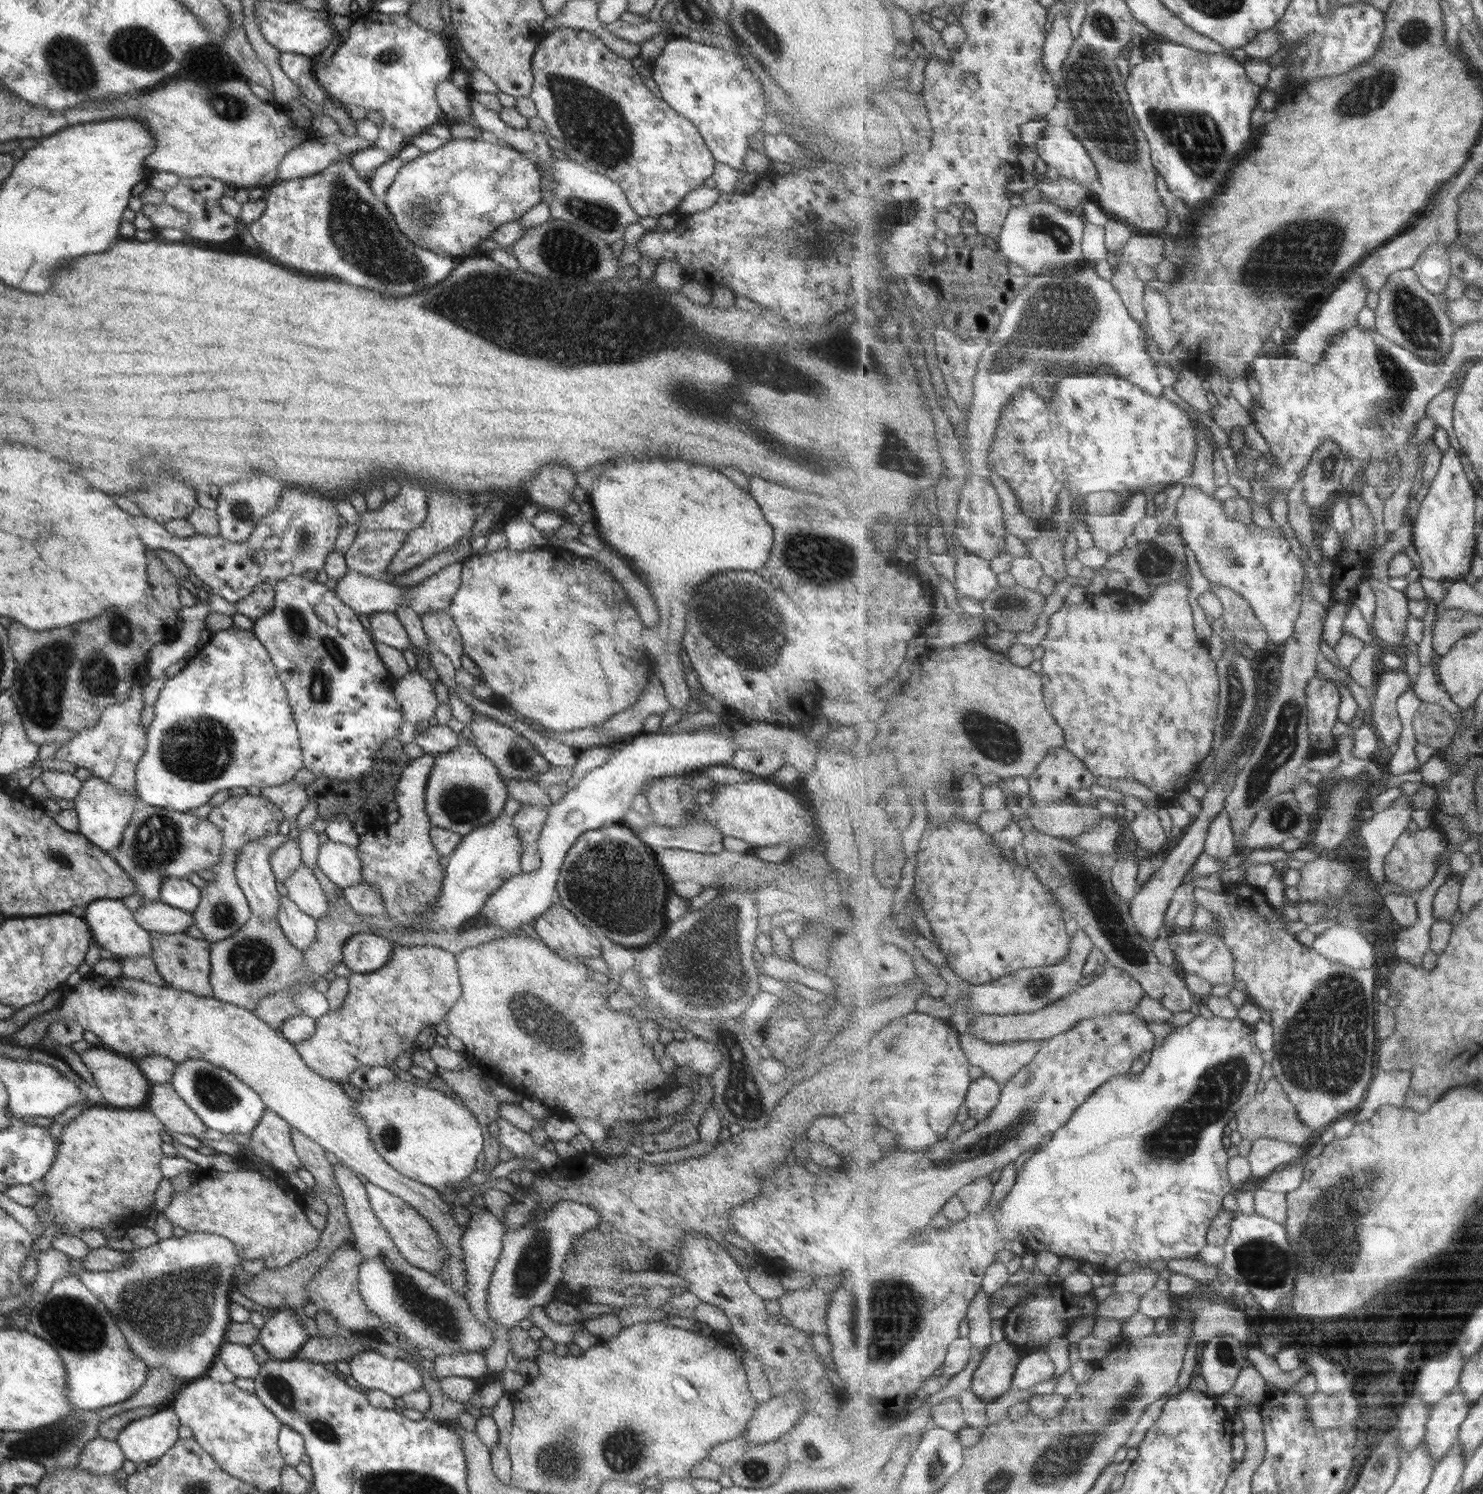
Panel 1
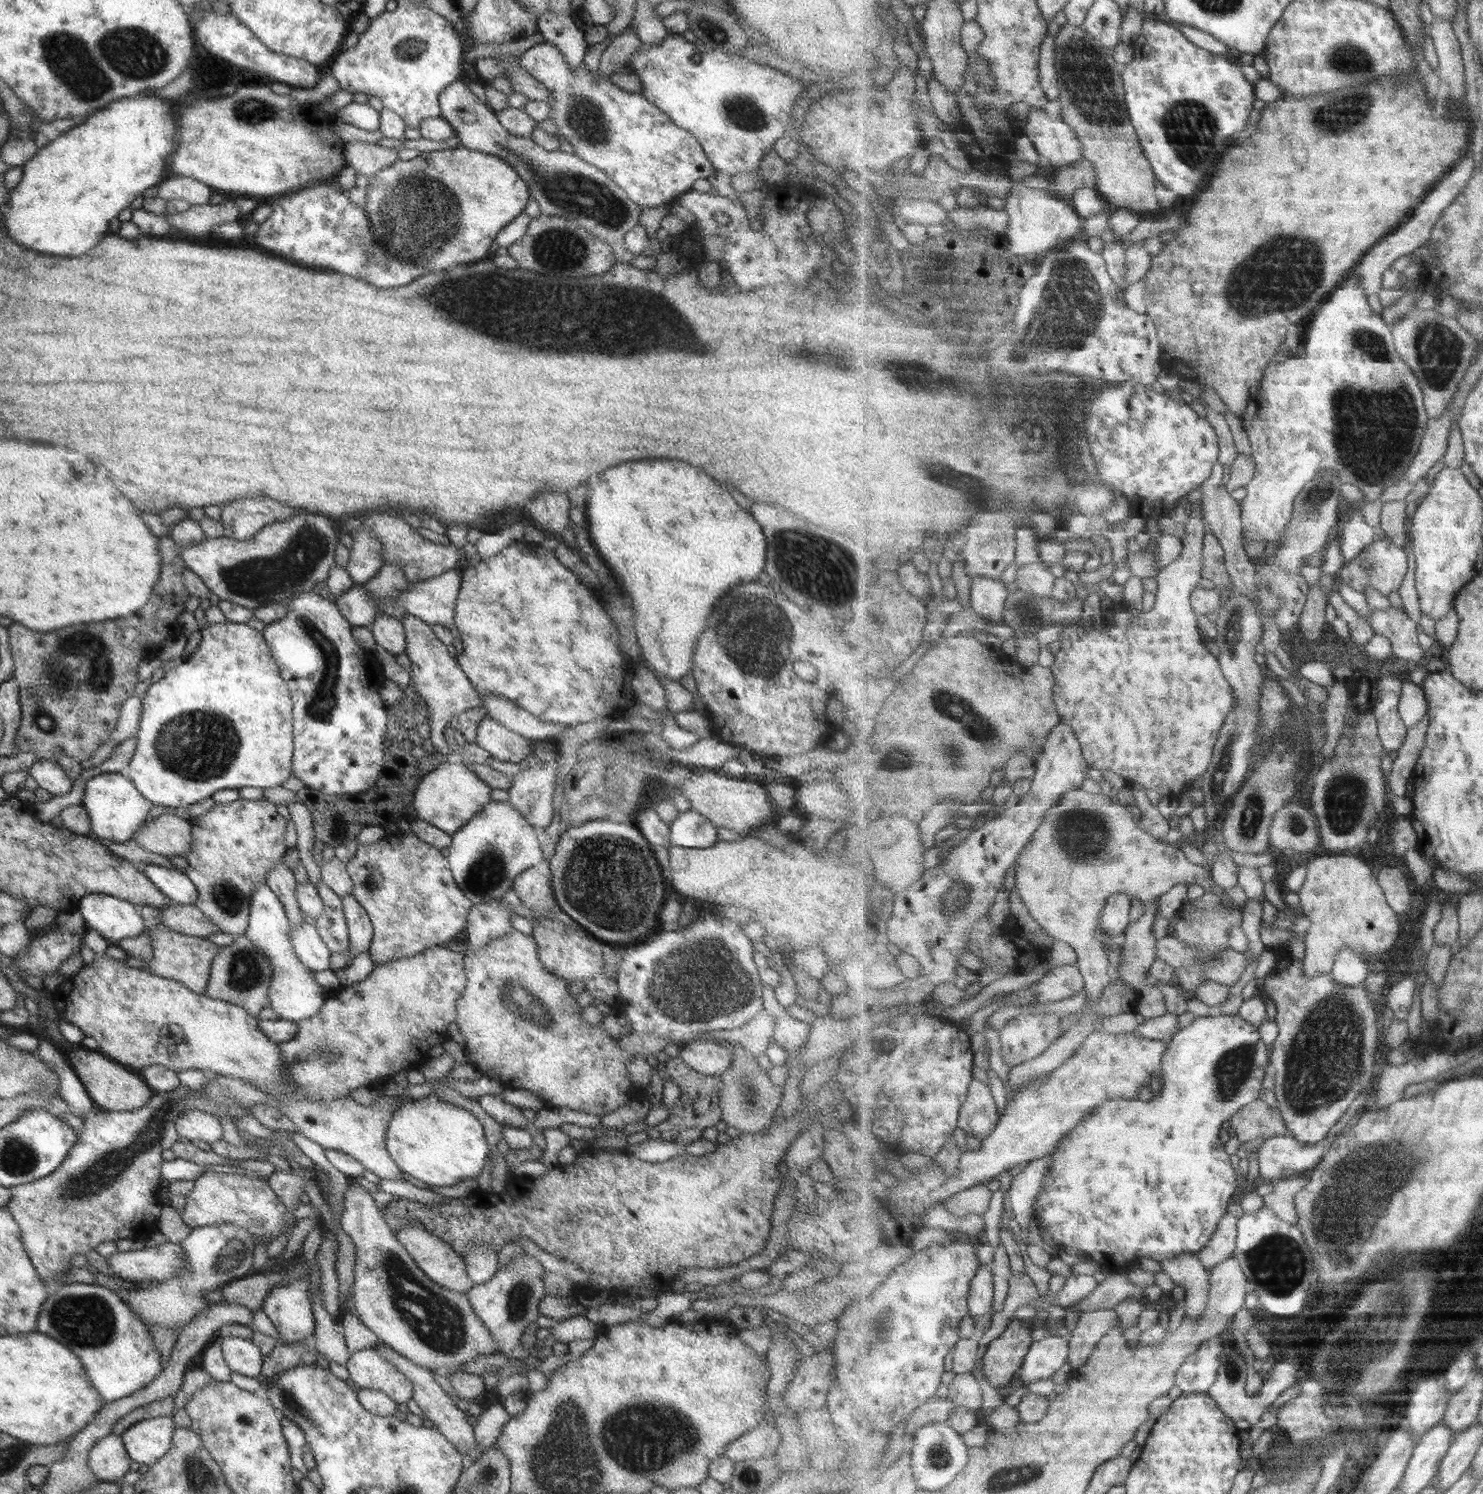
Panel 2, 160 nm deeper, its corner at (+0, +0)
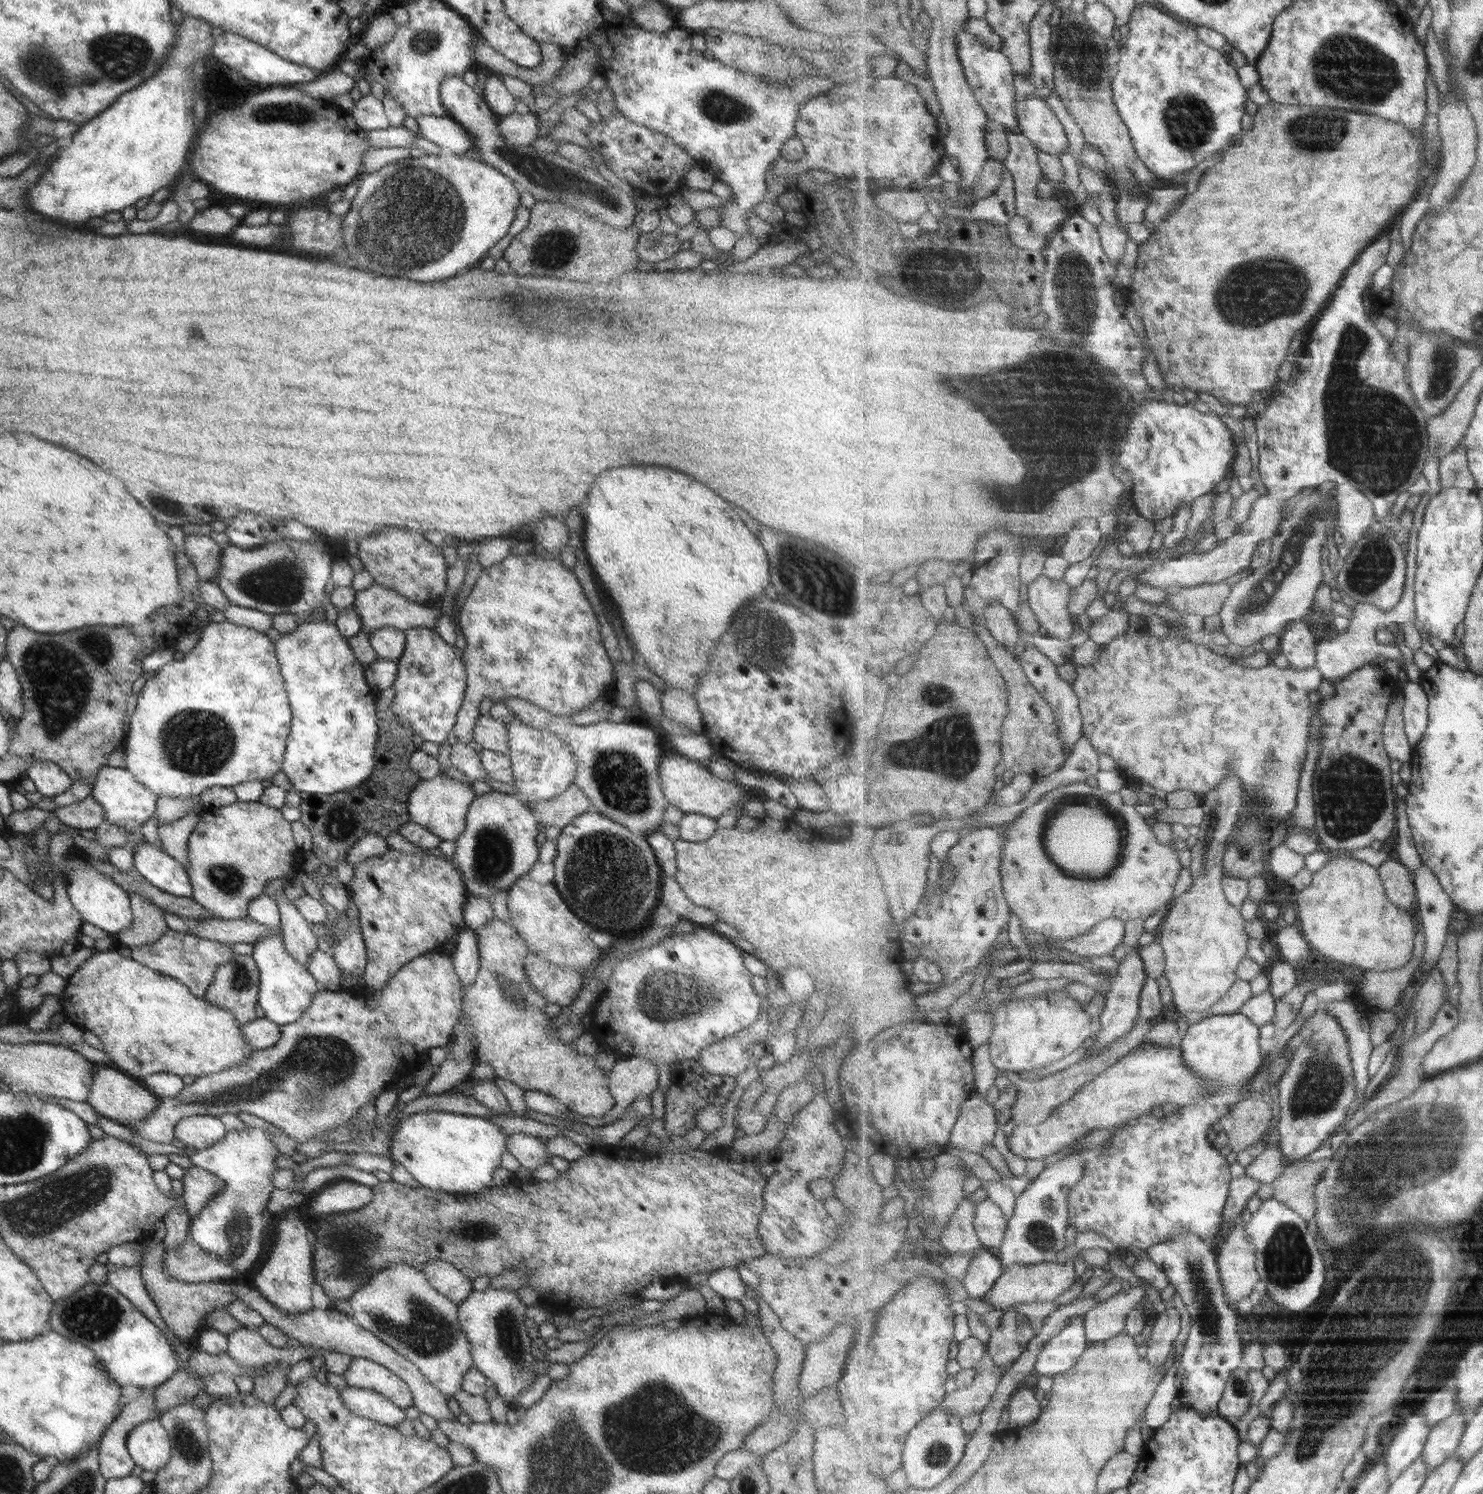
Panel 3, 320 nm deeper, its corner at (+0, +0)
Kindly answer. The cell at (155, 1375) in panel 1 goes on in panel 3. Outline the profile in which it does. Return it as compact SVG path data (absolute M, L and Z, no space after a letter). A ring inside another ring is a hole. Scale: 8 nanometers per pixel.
M148 1238L142 1241L144 1252L140 1262L140 1277L149 1295L149 1298L156 1306L162 1322L166 1324L169 1330L179 1338L179 1340L191 1341L195 1337L195 1330L199 1326L204 1314L213 1308L223 1307L233 1300L232 1285L225 1285L216 1281L211 1282L185 1282L173 1278L171 1275L164 1273L162 1267L162 1258L165 1253L163 1240L153 1240Z

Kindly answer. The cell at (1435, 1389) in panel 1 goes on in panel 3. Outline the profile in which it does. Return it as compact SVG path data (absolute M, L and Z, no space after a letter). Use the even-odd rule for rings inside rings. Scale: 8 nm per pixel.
M1413 1414L1405 1420L1403 1428L1395 1436L1395 1442L1384 1450L1387 1456L1387 1467L1392 1478L1401 1476L1417 1461L1427 1446L1432 1427L1426 1423L1426 1418L1421 1414Z

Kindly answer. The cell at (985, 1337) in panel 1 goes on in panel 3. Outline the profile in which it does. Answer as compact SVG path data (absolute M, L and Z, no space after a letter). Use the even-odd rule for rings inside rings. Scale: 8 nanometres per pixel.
M982 1246L976 1250L962 1283L971 1297L982 1297L992 1290L1003 1274L1005 1266L997 1251Z

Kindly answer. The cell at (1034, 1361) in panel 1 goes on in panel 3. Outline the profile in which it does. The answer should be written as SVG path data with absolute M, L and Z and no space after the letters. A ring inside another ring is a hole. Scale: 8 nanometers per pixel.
M1082 1316L1073 1317L1055 1338L1044 1344L1036 1364L1038 1376L1052 1378L1068 1373L1080 1361L1089 1345L1084 1322Z

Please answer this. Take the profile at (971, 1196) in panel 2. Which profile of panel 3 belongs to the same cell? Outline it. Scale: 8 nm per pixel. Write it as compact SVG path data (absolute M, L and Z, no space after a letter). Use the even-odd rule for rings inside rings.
M966 1197L958 1204L958 1209L948 1221L946 1231L942 1234L940 1243L948 1249L951 1255L974 1255L983 1245L977 1237L973 1218L975 1218L975 1204L970 1197Z

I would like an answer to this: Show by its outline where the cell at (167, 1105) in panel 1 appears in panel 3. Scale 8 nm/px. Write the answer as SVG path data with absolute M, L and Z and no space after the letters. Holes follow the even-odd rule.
M191 1116L179 1119L174 1126L174 1137L184 1146L193 1146L196 1151L211 1146L224 1137L225 1129L217 1117Z

